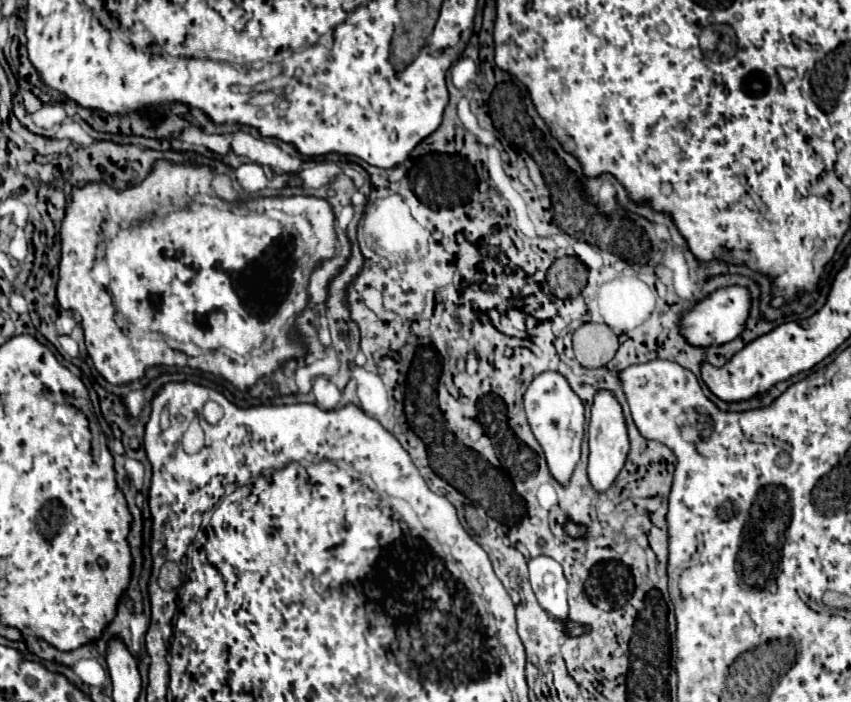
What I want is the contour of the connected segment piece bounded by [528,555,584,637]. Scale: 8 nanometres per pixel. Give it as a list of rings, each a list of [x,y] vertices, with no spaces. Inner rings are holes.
[[[534,557],[528,561],[530,583],[536,593],[538,603],[544,611],[548,611],[556,621],[562,623],[564,633],[568,637],[578,637],[584,633],[582,625],[576,625],[568,619],[568,581],[562,573],[560,563],[550,557]]]

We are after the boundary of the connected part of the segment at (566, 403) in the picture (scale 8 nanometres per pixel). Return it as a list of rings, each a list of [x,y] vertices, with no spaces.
[[[544,371],[530,383],[528,391],[524,393],[524,407],[534,437],[546,453],[552,477],[566,485],[580,459],[580,445],[584,439],[584,405],[580,397],[572,391],[564,375],[558,371]]]

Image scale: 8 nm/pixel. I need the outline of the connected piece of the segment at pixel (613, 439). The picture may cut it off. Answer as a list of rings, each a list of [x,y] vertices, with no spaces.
[[[600,389],[594,395],[594,405],[592,405],[592,417],[588,425],[588,441],[590,441],[590,463],[588,463],[588,477],[594,485],[596,491],[606,491],[616,475],[620,473],[626,455],[628,455],[628,431],[626,431],[626,421],[622,407],[618,399],[606,391]]]

